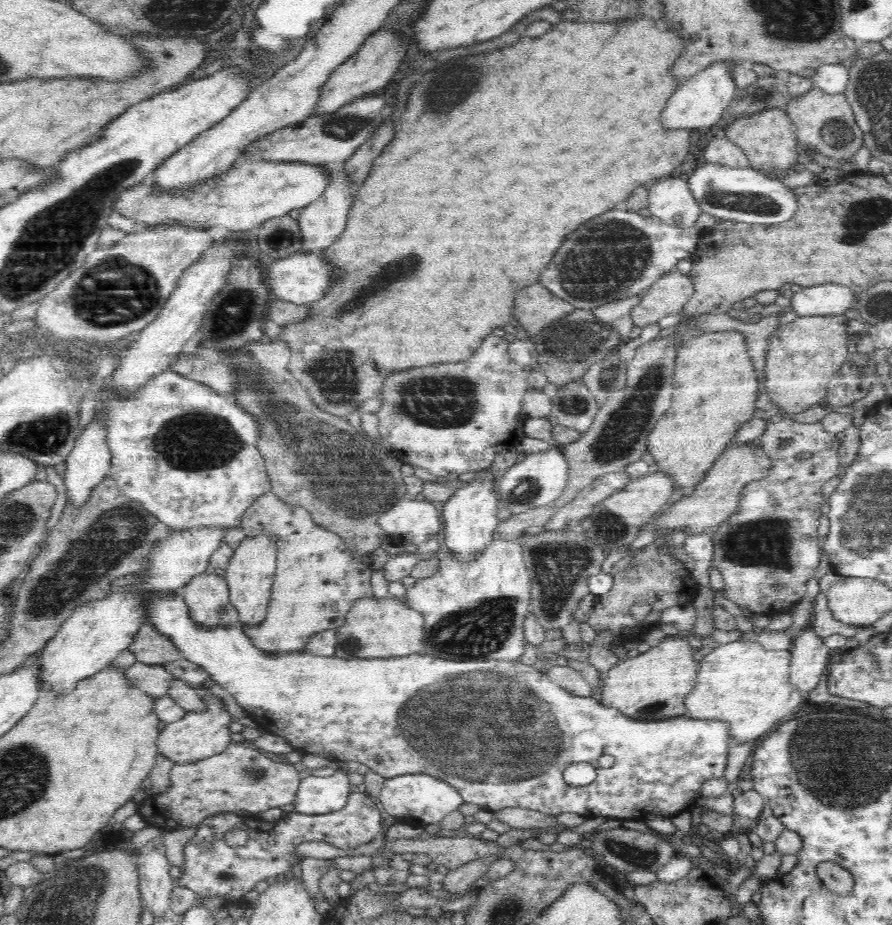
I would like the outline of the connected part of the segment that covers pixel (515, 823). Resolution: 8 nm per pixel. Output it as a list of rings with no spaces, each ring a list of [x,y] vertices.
[[[504,808],[493,813],[494,818],[514,829],[545,829],[560,825],[553,816],[526,808]]]

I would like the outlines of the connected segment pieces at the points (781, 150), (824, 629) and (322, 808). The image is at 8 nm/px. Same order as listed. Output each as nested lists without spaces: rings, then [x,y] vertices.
[[[763,107],[757,108],[756,114],[752,116],[734,120],[734,124],[726,130],[728,140],[743,149],[750,166],[770,175],[785,173],[798,162],[799,154],[796,151],[796,144],[799,139],[795,134],[796,128],[784,109],[770,110]]]
[[[819,591],[818,596],[814,600],[815,618],[811,626],[818,637],[825,639],[832,634],[842,634],[850,638],[856,634],[857,627],[855,625],[844,624],[834,619],[827,605],[826,592]]]
[[[338,769],[333,775],[320,777],[312,774],[304,778],[298,786],[294,800],[294,812],[306,815],[326,815],[342,810],[348,803],[353,789],[347,774],[349,771]]]

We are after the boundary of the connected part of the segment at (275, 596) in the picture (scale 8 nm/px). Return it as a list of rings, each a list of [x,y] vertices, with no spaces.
[[[267,490],[244,512],[240,526],[243,527],[246,537],[272,535],[278,541],[276,572],[266,619],[258,626],[241,625],[244,634],[252,639],[256,648],[269,654],[305,652],[306,643],[312,635],[323,630],[339,629],[356,600],[373,597],[371,554],[366,554],[366,557],[360,560],[354,560],[353,550],[347,548],[337,534],[318,526],[312,520],[311,514],[301,506],[288,506],[278,496]]]

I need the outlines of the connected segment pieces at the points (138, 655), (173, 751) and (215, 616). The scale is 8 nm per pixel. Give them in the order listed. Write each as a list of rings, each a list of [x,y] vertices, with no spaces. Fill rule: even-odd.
[[[152,623],[140,627],[128,650],[134,654],[136,661],[149,665],[163,665],[182,657],[180,649],[176,648],[168,636],[156,630]]]
[[[207,691],[201,692],[201,698],[206,703],[204,710],[186,712],[180,720],[167,723],[157,736],[157,752],[171,760],[173,764],[198,762],[200,758],[208,758],[224,752],[231,743],[232,733],[228,730],[228,724],[232,721],[232,716],[224,709],[222,699]]]
[[[213,571],[198,574],[179,593],[187,604],[192,621],[202,624],[206,630],[219,625],[224,607],[229,603],[229,588],[224,577]]]

